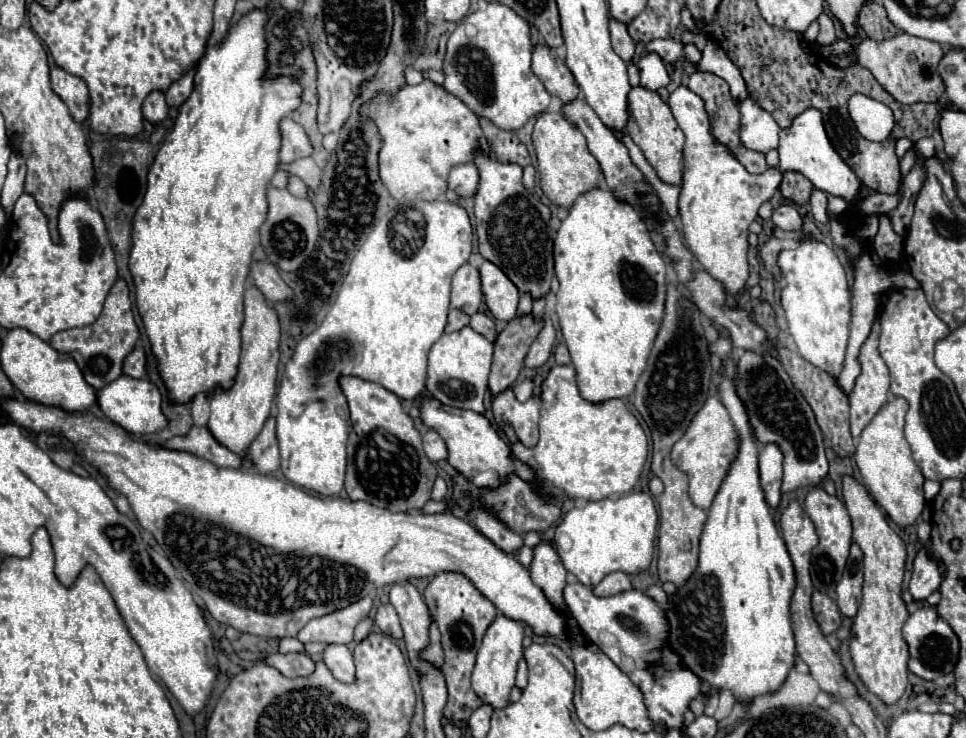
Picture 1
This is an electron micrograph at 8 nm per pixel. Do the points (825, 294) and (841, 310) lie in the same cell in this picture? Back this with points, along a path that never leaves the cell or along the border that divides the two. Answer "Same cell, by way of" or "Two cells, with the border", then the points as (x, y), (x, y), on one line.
Same cell, by way of (837, 315)

